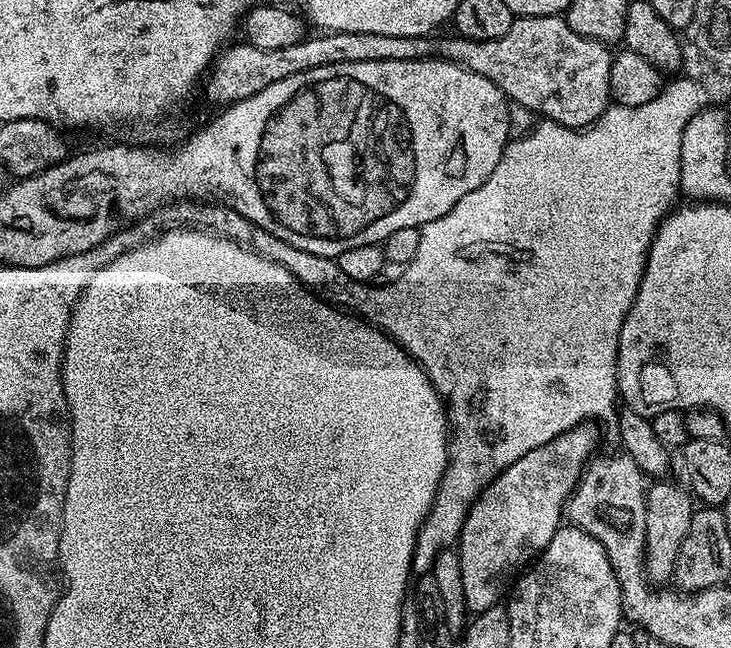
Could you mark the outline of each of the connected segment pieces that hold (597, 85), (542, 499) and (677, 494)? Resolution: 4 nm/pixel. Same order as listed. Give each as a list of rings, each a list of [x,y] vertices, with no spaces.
[[[563,15],[559,16],[521,16],[513,19],[510,30],[506,34],[502,34],[502,38],[490,38],[489,40],[475,40],[474,38],[466,38],[459,34],[451,34],[445,40],[440,40],[436,44],[435,55],[442,60],[449,60],[451,64],[462,66],[466,70],[470,70],[474,74],[482,74],[482,78],[490,78],[490,82],[494,82],[494,86],[498,86],[498,90],[502,90],[504,95],[508,97],[513,105],[521,104],[524,108],[529,108],[532,112],[541,112],[545,121],[561,124],[567,128],[591,128],[601,114],[607,110],[612,100],[610,94],[610,66],[612,65],[613,53],[610,51],[609,45],[600,44],[596,40],[586,38],[582,34],[574,34],[574,30],[570,30],[567,19]]]
[[[592,422],[579,424],[538,446],[538,450],[522,454],[518,462],[506,466],[506,470],[490,482],[484,495],[472,503],[458,541],[462,590],[469,613],[497,607],[510,584],[504,576],[515,577],[521,569],[531,565],[550,538],[554,538],[584,466],[597,451],[600,432],[596,427]]]
[[[664,478],[647,489],[644,505],[646,506],[646,526],[644,527],[644,546],[642,549],[642,567],[644,575],[653,585],[664,586],[673,579],[678,558],[678,546],[690,530],[690,518],[694,511],[694,497],[683,483],[667,484]]]

